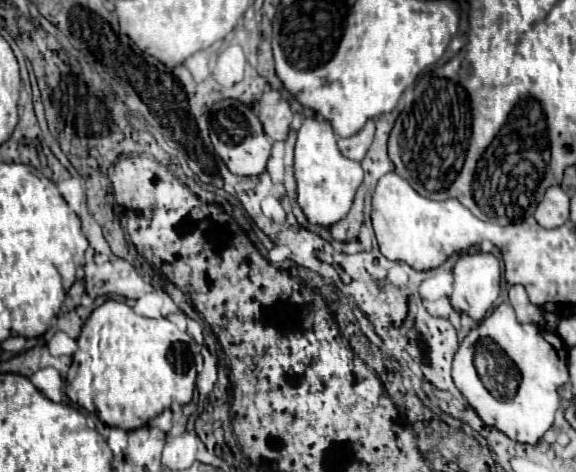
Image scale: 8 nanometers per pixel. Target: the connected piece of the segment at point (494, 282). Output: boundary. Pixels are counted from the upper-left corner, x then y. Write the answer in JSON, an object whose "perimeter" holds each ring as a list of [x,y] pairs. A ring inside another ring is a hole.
{"perimeter":[[[482,252],[460,256],[458,264],[454,266],[454,292],[450,296],[454,310],[464,312],[472,320],[480,322],[492,310],[498,294],[500,294],[500,262],[492,254]]]}

